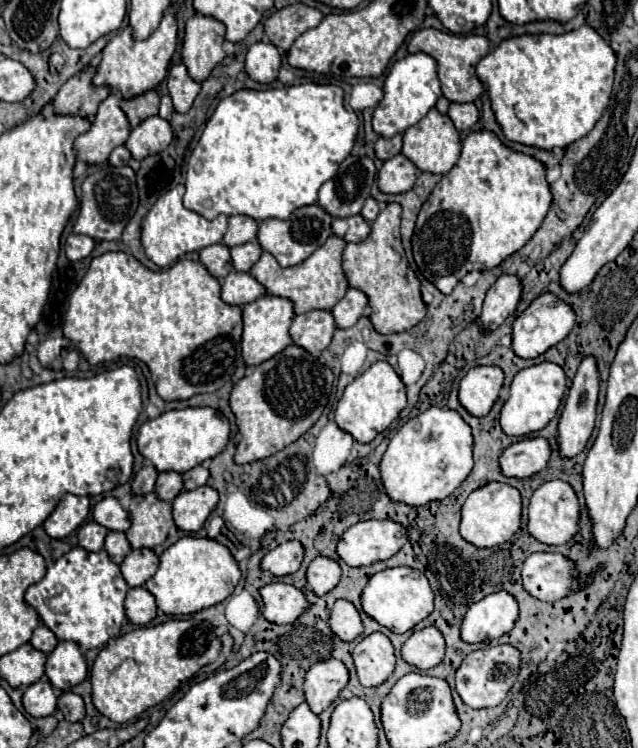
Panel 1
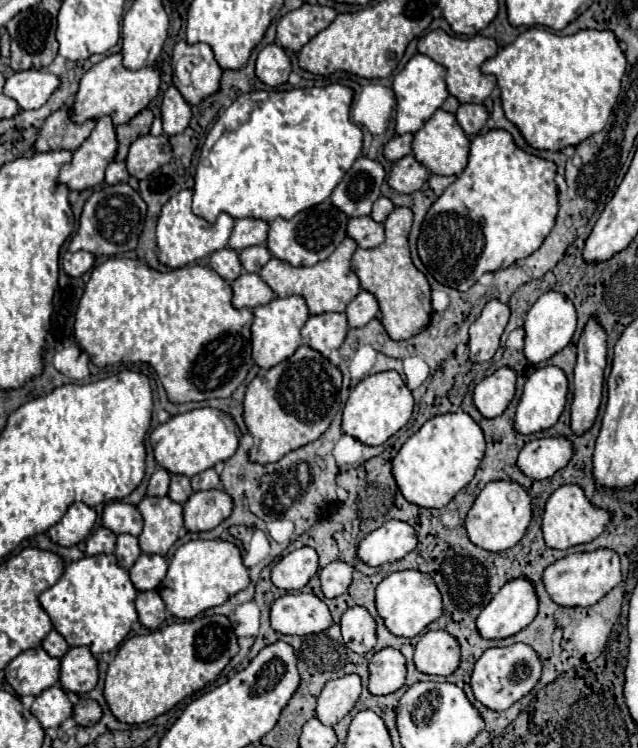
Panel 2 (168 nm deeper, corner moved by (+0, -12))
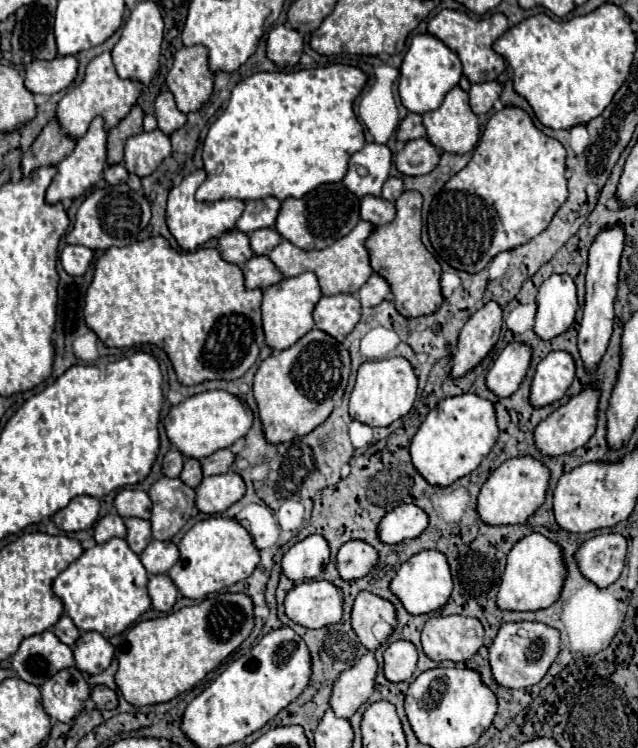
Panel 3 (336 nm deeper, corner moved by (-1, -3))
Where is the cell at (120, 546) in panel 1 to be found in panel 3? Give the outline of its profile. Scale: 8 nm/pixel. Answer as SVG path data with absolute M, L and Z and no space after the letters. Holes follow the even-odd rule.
M130 517L126 519L126 527L128 527L128 535L126 535L126 541L130 545L130 549L134 553L142 553L144 547L152 541L152 529L150 529L150 521L144 521L144 519L136 519L136 517Z

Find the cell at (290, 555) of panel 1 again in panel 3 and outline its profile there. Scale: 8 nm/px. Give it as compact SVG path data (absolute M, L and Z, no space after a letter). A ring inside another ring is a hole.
M310 535L292 545L282 557L282 571L292 581L318 577L330 561L330 547L322 535Z

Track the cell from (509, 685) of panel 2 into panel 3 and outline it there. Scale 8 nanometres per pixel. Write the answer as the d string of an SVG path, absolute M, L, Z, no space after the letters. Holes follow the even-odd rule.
M536 621L506 623L500 627L490 647L490 667L492 667L494 679L500 685L510 689L530 687L530 685L536 685L546 675L558 651L560 651L560 631L556 631L554 627L548 627L546 623L536 623Z

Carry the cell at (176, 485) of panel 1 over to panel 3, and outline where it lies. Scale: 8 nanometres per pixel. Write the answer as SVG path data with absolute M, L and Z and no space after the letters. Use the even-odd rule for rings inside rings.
M186 459L184 471L182 471L180 479L186 485L190 485L190 487L198 487L202 483L202 479L204 479L204 475L202 475L202 463L198 459Z

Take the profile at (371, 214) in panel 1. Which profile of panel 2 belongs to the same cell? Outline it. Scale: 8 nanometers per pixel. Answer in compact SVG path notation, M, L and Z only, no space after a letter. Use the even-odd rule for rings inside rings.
M379 198L375 204L373 204L373 212L371 212L371 218L375 220L375 222L385 222L385 218L389 216L389 212L393 210L393 204L391 204L391 200L387 200L387 198Z

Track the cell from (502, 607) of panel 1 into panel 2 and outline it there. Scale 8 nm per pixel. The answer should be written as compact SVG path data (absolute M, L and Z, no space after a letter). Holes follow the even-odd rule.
M527 578L507 582L477 616L477 632L485 640L503 640L525 626L537 614L537 596Z

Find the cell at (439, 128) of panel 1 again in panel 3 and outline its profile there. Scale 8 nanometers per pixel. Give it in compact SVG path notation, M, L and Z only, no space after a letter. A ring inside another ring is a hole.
M458 85L438 109L424 113L424 127L428 141L446 153L468 153L480 137L478 115L470 109L468 93Z

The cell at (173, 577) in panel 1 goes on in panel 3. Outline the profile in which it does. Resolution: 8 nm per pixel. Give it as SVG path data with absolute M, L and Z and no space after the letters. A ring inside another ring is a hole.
M208 517L198 521L180 541L180 559L168 571L178 591L188 599L204 599L210 593L224 591L226 587L252 575L260 563L260 553L254 547L250 533L230 517Z

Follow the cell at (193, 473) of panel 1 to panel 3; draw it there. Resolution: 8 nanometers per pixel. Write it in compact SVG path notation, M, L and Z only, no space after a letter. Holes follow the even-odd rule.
M230 449L224 451L216 451L208 457L202 459L202 471L204 475L220 475L220 473L228 473L232 463L234 463L236 455Z

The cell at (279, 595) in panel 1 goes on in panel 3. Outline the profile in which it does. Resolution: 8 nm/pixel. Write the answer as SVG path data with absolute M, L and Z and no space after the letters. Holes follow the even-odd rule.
M304 581L284 601L286 615L308 629L338 623L342 619L342 605L344 593L330 581Z

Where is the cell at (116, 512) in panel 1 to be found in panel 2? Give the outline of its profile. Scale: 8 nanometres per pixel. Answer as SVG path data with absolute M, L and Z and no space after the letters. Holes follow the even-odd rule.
M109 502L103 510L103 526L115 534L131 534L139 536L143 528L143 518L139 510L125 502Z

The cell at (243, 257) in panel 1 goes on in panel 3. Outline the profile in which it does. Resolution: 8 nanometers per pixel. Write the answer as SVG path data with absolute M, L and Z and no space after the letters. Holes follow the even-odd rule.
M264 227L250 235L250 245L252 245L254 255L268 255L280 241L282 241L280 233L272 227Z

